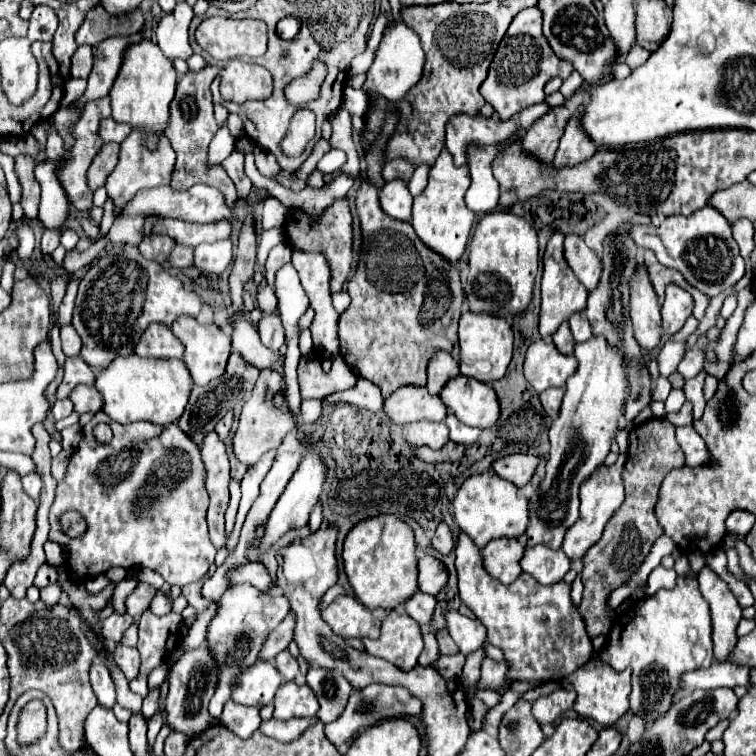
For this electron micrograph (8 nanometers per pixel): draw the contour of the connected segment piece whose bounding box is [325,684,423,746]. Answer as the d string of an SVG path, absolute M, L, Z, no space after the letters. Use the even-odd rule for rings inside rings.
M369 684L367 688L353 690L353 694L349 696L349 702L347 702L343 714L335 722L325 724L325 736L335 746L341 746L343 742L349 742L359 730L371 728L373 724L377 724L377 722L381 722L385 718L417 716L417 714L421 714L421 710L423 710L421 702L417 698L413 698L405 688L401 688L401 686L387 686L387 684Z

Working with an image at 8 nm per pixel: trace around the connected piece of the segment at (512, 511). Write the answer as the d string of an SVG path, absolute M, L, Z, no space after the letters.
M493 470L467 478L457 490L451 506L459 528L477 544L477 548L485 548L495 538L517 538L529 524L527 498L519 496L517 486L499 478Z

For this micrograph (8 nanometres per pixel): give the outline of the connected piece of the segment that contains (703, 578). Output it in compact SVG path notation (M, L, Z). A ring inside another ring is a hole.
M707 566L699 572L699 590L711 606L715 658L725 662L737 642L735 628L741 620L741 606L729 586Z

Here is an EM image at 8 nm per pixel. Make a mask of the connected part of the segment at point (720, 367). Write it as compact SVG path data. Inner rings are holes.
M705 362L705 372L715 376L717 380L721 380L729 370L729 364L727 362L717 362L717 364L711 364L711 362Z

